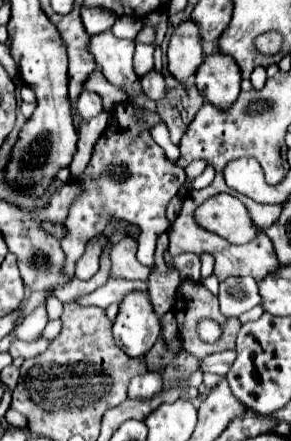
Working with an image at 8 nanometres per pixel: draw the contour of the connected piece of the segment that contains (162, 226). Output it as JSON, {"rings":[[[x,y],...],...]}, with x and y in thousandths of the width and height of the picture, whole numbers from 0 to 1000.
{"rings":[[[416,234],[395,243],[375,288],[354,297],[340,320],[320,333],[313,365],[278,401],[258,410],[285,420],[285,447],[244,465],[244,483],[230,492],[230,533],[210,542],[216,569],[230,578],[223,610],[237,619],[258,615],[265,587],[285,578],[292,556],[313,537],[347,533],[361,510],[375,506],[375,488],[436,497],[485,515],[485,533],[471,542],[478,569],[471,587],[491,601],[526,601],[533,587],[533,551],[553,528],[567,528],[588,510],[574,497],[574,465],[601,447],[615,420],[636,410],[629,383],[588,370],[560,338],[519,315],[519,283],[546,279],[553,265],[540,256],[498,252],[498,274],[464,265],[450,234]]]}

